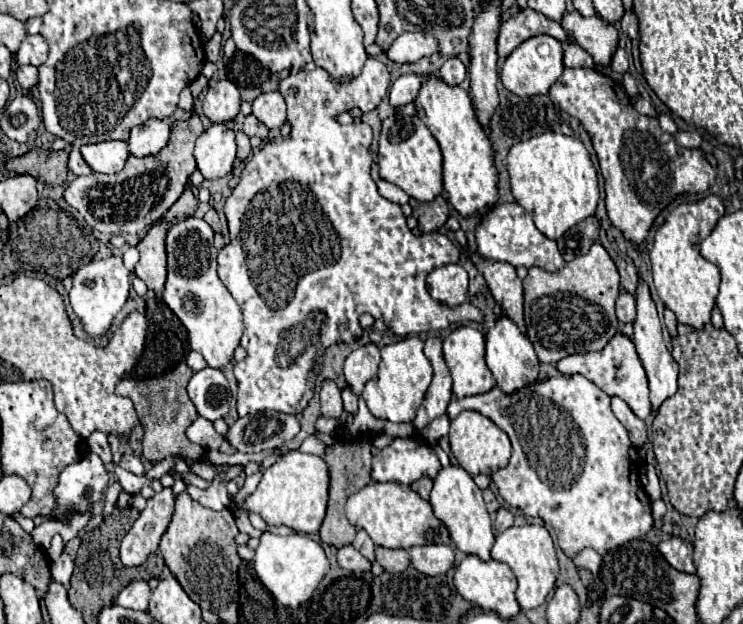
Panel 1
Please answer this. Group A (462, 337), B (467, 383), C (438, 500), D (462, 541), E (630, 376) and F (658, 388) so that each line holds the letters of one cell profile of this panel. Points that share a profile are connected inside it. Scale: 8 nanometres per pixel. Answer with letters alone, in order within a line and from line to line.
A B
C D
E
F

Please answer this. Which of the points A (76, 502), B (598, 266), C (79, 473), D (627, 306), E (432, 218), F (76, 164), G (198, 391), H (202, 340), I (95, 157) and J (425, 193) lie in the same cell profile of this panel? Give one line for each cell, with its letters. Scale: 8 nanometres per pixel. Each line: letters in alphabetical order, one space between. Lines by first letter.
A C
B
D
E
F
G
H
I
J

